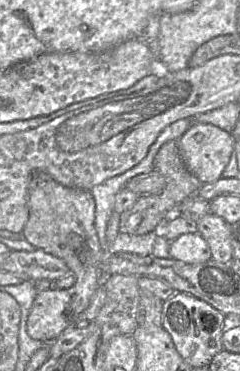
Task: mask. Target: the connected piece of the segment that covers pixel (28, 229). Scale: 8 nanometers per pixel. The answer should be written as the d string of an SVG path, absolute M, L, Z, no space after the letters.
M37 170L32 174L28 185L28 208L29 217L22 230L24 239L36 249L62 259L76 277L75 284L68 289L37 292L28 315L26 322L28 335L42 342L53 342L80 312L89 307L97 289L103 285L103 280L111 275L104 274L101 270L104 249L95 230L95 201L90 190L66 187L55 181L46 171Z

